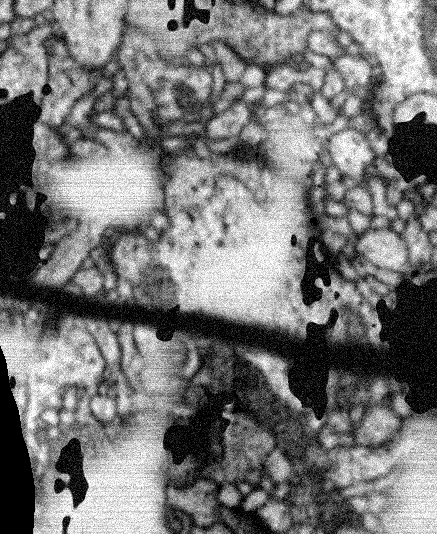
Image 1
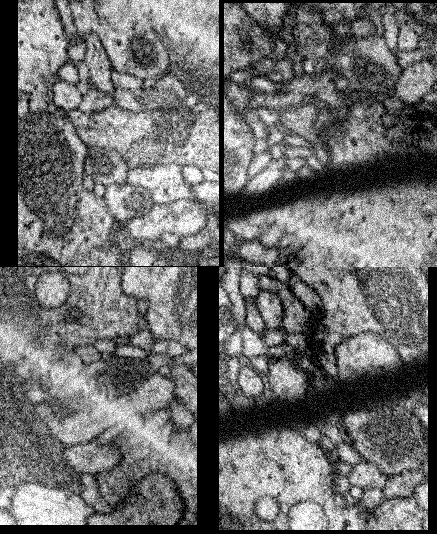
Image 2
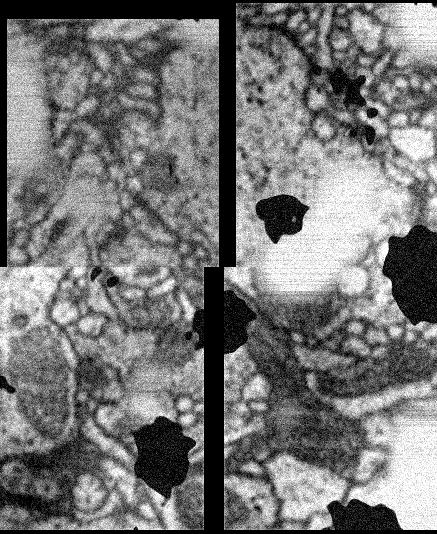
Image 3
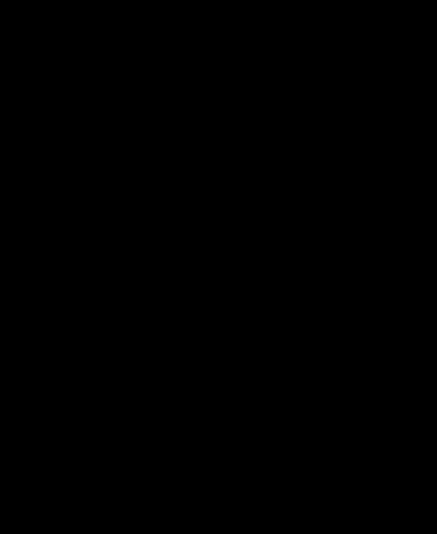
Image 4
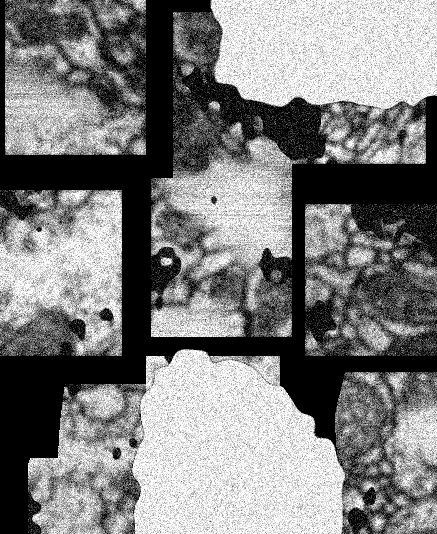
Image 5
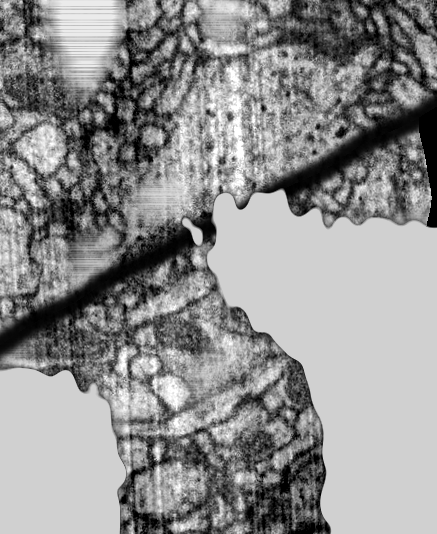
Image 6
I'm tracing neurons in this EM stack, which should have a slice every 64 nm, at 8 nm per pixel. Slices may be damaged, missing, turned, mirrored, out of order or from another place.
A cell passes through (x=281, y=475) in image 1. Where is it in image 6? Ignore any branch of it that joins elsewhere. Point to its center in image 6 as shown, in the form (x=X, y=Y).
(x=143, y=366)

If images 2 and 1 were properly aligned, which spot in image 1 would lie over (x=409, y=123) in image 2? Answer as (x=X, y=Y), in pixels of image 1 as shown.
(x=233, y=151)

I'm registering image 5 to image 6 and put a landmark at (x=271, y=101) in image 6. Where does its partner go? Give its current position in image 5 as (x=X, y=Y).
(x=62, y=141)

